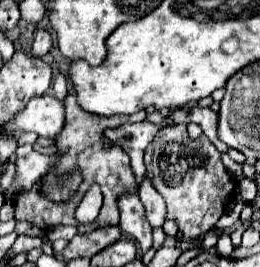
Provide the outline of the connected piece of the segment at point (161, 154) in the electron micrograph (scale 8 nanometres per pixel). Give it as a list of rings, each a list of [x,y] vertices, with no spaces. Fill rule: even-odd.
[[[185,125],[161,129],[153,143],[145,149],[147,177],[167,203],[167,219],[173,219],[189,241],[201,239],[215,227],[229,203],[231,193],[235,191],[235,183],[225,171],[219,155],[221,153],[207,137],[191,139]]]

